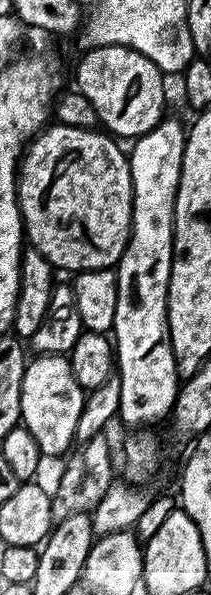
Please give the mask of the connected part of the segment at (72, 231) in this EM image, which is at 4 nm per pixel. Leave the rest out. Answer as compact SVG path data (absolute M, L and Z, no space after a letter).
M52 122L45 127L44 131L32 137L28 147L24 149L24 155L20 157L20 171L16 177L16 200L20 204L20 213L24 219L24 235L27 243L38 249L52 263L53 269L65 268L69 274L75 274L99 268L115 269L120 263L128 245L128 237L132 235L132 175L125 149L123 152L115 143L119 144L107 131Z

